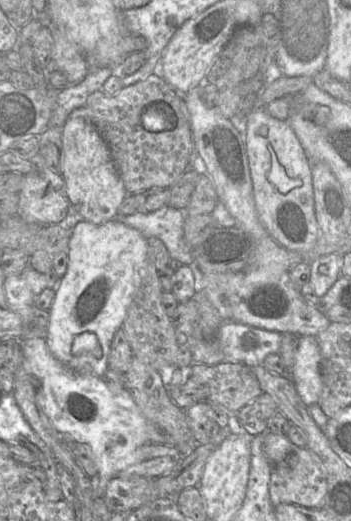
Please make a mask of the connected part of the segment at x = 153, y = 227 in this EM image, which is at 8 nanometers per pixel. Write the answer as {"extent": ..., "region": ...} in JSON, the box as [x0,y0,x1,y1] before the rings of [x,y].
{"extent":[114,205,194,265],"region":[[[165,205],[154,212],[135,212],[128,216],[116,216],[114,219],[139,231],[146,239],[160,239],[170,257],[182,265],[194,264],[192,249],[184,238],[185,211]]]}

